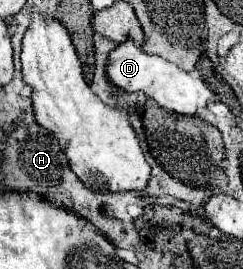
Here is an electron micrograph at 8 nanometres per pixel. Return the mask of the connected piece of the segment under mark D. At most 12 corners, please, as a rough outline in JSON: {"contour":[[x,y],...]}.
{"contour":[[115,46],[105,74],[123,92],[145,92],[169,112],[195,116],[215,94],[201,78]]}

